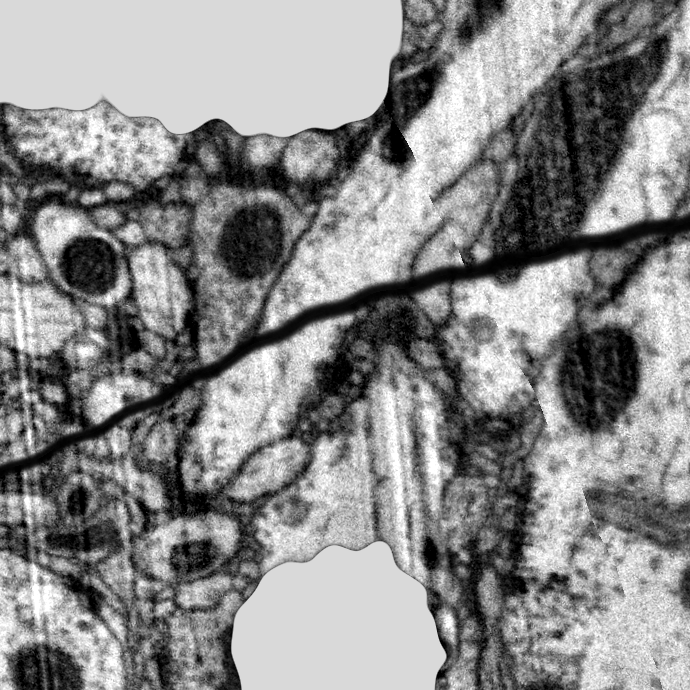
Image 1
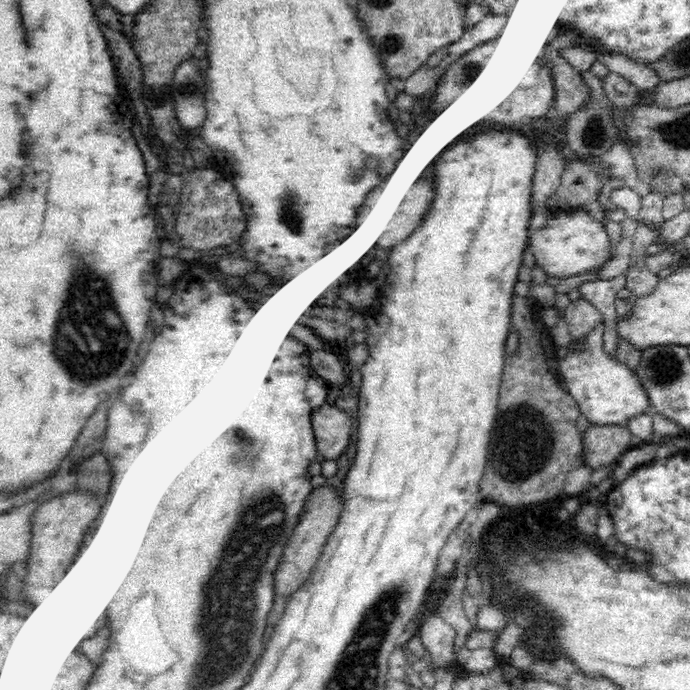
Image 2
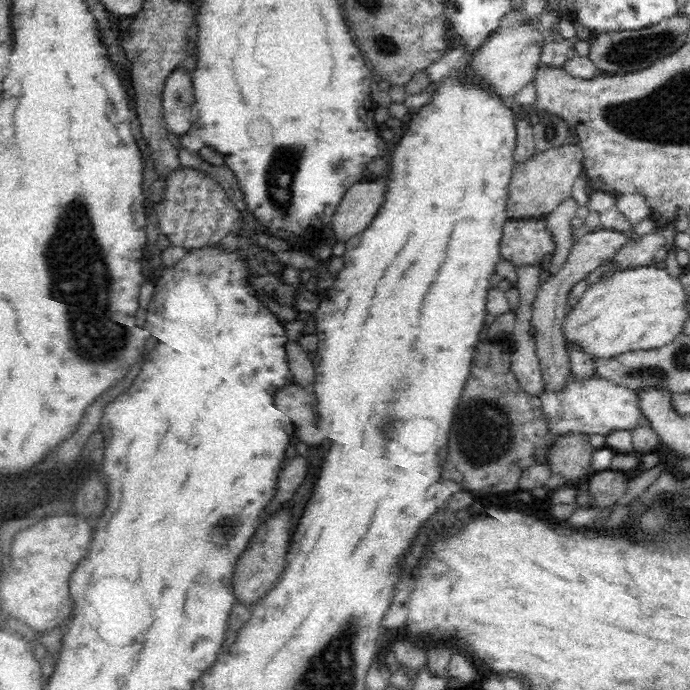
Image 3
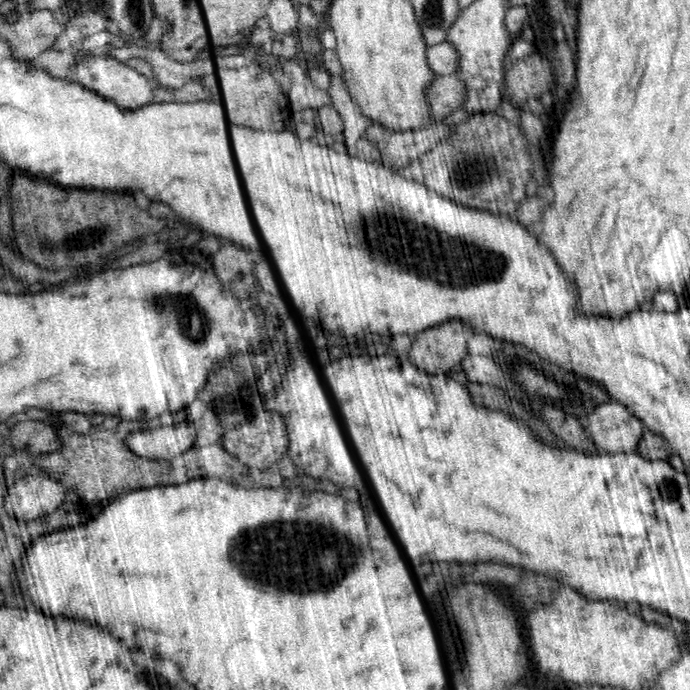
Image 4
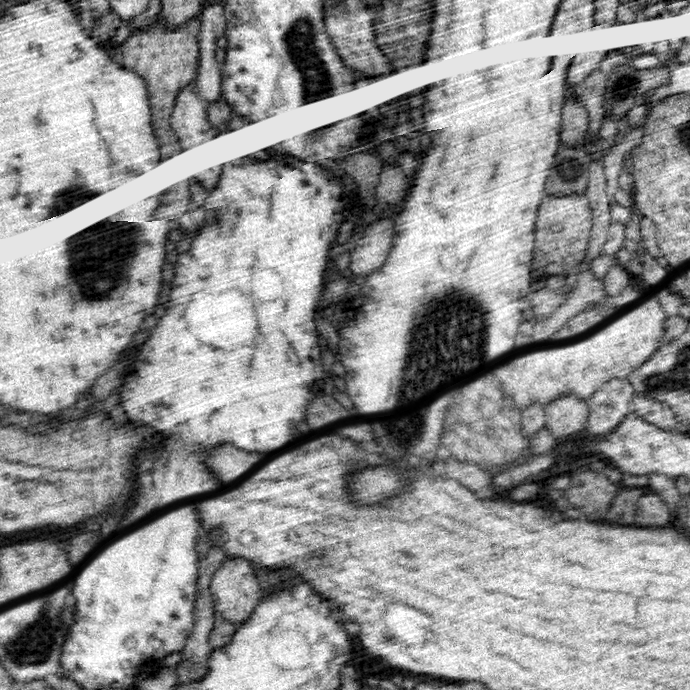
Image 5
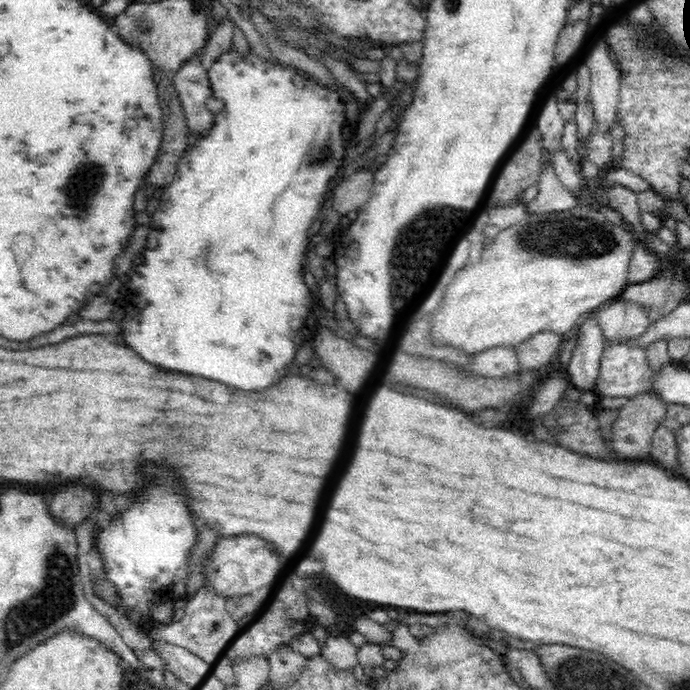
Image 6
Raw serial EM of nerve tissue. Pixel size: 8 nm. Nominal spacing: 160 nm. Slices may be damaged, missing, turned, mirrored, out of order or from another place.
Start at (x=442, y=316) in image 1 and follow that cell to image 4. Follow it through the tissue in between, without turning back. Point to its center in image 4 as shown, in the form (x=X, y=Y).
(x=436, y=351)

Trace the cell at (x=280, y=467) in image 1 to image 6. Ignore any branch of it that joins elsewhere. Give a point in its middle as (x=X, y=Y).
(x=349, y=197)

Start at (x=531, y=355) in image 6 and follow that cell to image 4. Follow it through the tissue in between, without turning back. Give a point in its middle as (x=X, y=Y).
(x=446, y=93)

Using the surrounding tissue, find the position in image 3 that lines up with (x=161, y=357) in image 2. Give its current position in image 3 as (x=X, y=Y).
(x=168, y=368)

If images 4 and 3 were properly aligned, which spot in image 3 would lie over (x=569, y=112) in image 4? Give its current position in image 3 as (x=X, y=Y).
(x=543, y=510)

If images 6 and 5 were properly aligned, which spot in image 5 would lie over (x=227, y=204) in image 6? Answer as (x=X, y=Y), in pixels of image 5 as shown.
(x=242, y=262)

